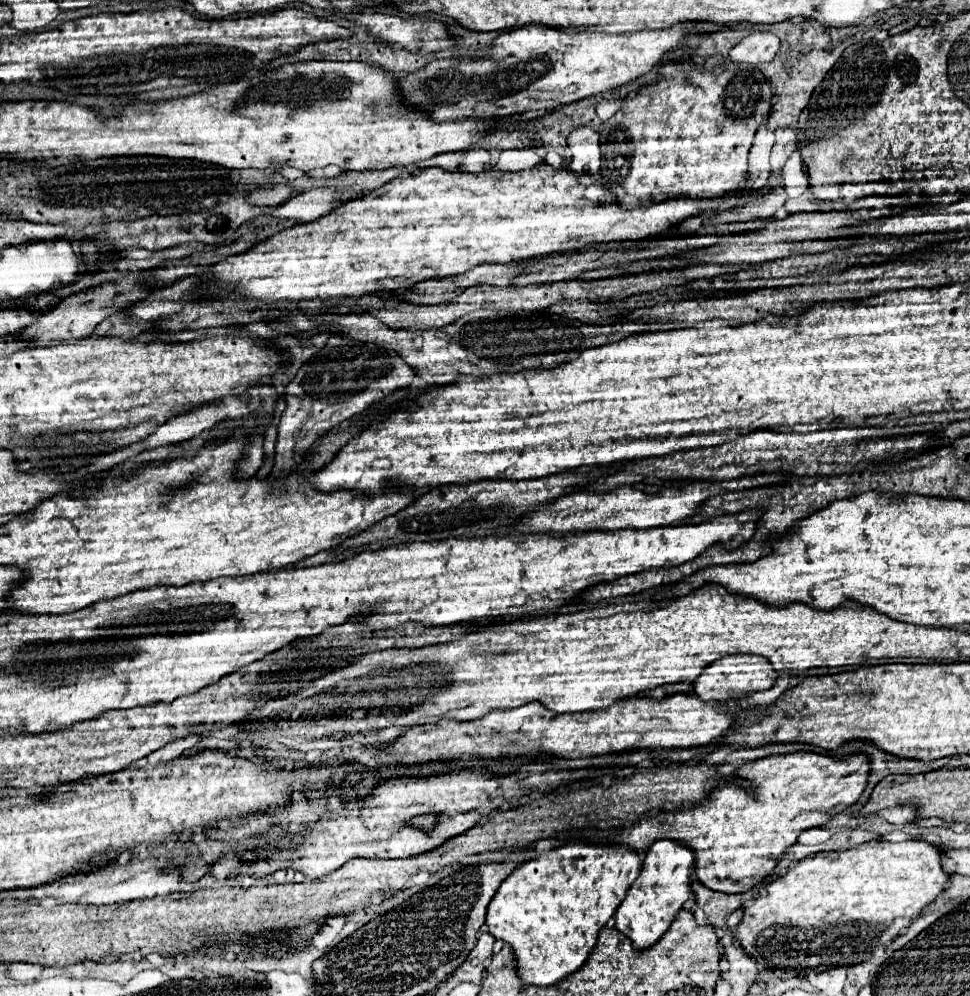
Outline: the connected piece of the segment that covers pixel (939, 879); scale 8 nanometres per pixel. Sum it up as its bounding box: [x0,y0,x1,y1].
[736,840,950,972]

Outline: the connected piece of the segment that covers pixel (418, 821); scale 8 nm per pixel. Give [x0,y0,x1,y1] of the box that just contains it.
[412,816,438,832]

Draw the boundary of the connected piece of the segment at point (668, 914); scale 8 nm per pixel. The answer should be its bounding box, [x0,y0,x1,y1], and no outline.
[614,840,694,950]

